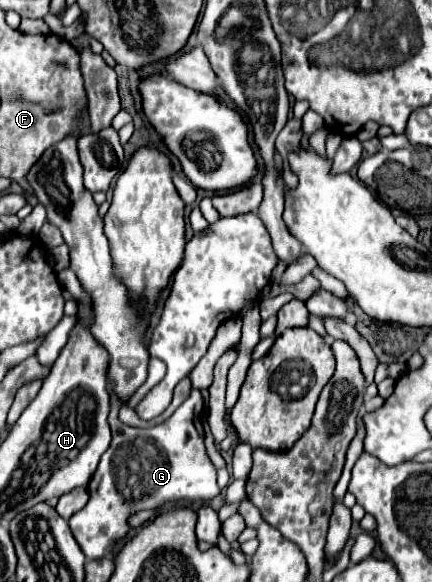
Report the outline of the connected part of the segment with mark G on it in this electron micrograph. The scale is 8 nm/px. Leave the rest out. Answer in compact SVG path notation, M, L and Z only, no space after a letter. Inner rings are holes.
M111 382L107 384L107 390L111 396L109 424L113 430L113 442L101 456L99 466L89 482L91 498L87 506L73 514L69 520L75 540L89 560L109 556L113 552L115 540L125 538L129 526L131 530L139 528L143 522L155 516L151 508L163 506L173 500L191 500L201 504L219 494L219 486L215 484L215 466L211 464L203 444L204 400L197 388L191 390L189 398L175 410L171 418L145 430L131 428L117 418L117 394L113 392ZM127 518L131 524L127 524Z

